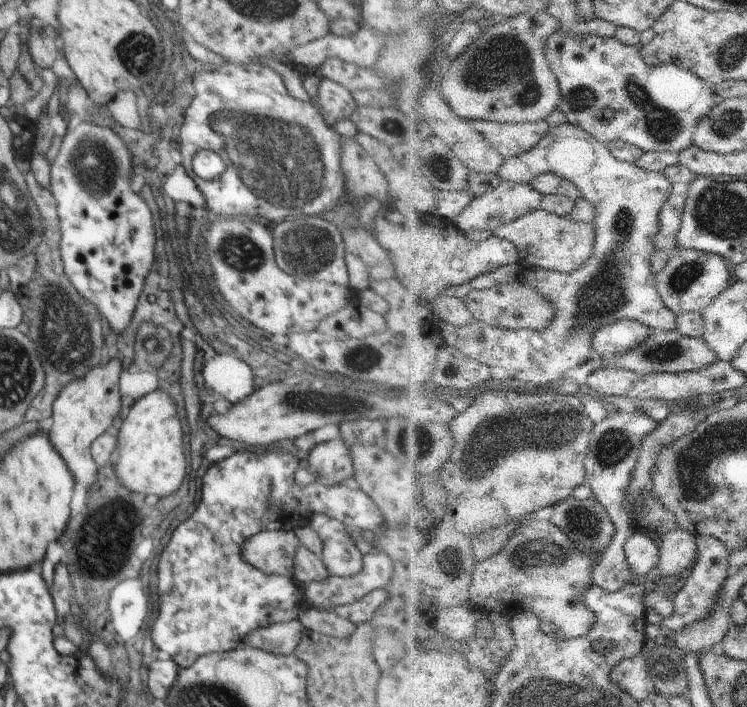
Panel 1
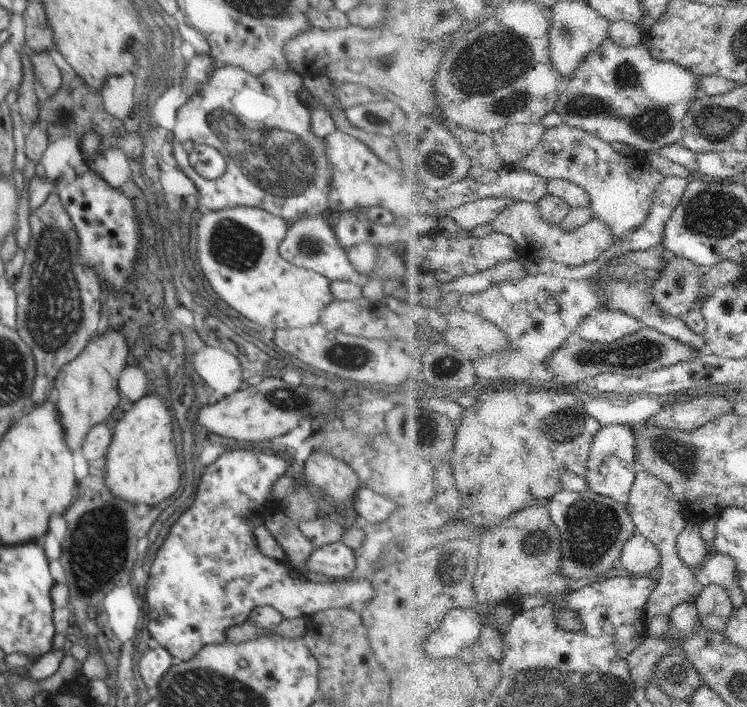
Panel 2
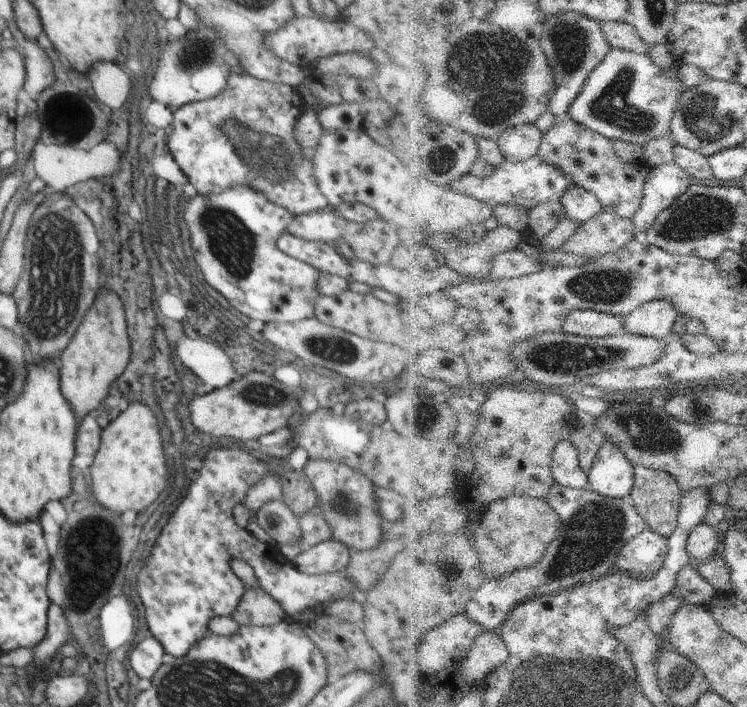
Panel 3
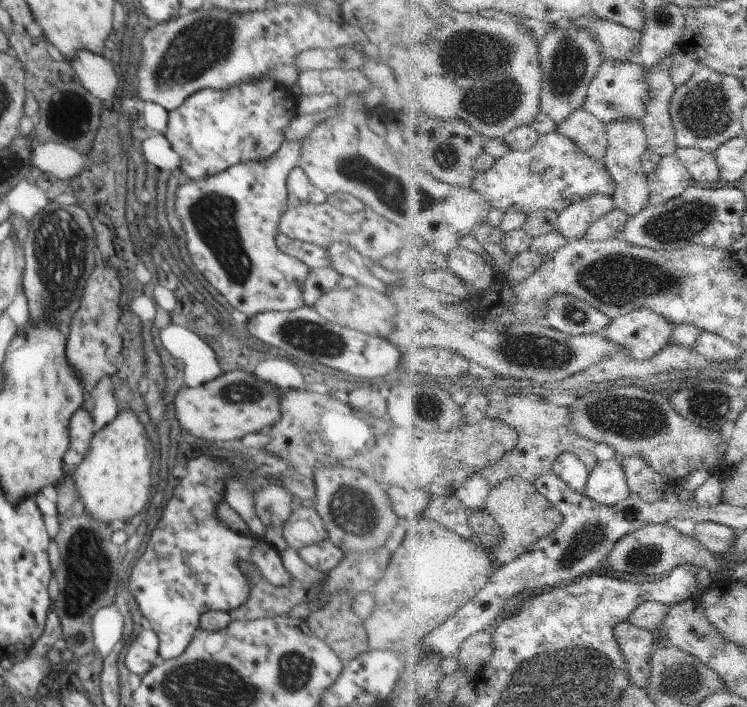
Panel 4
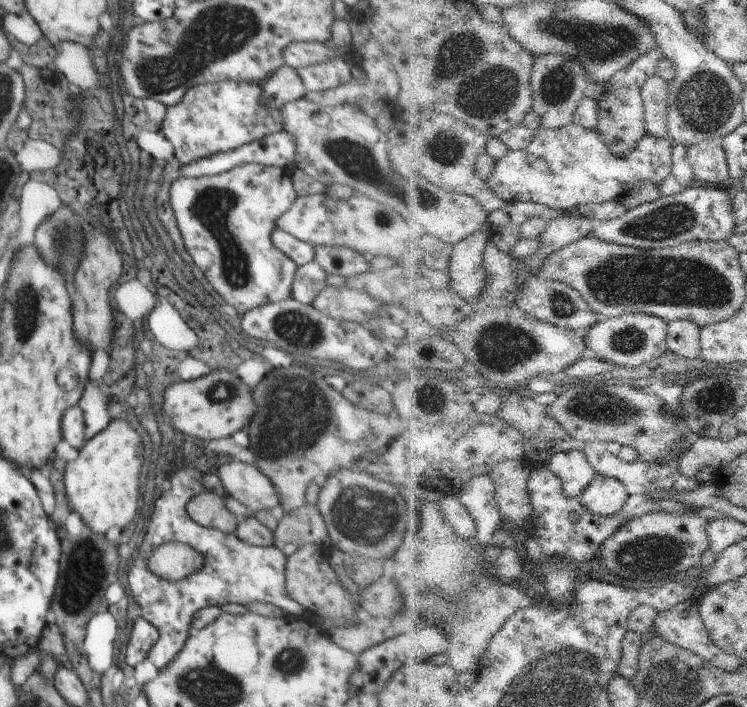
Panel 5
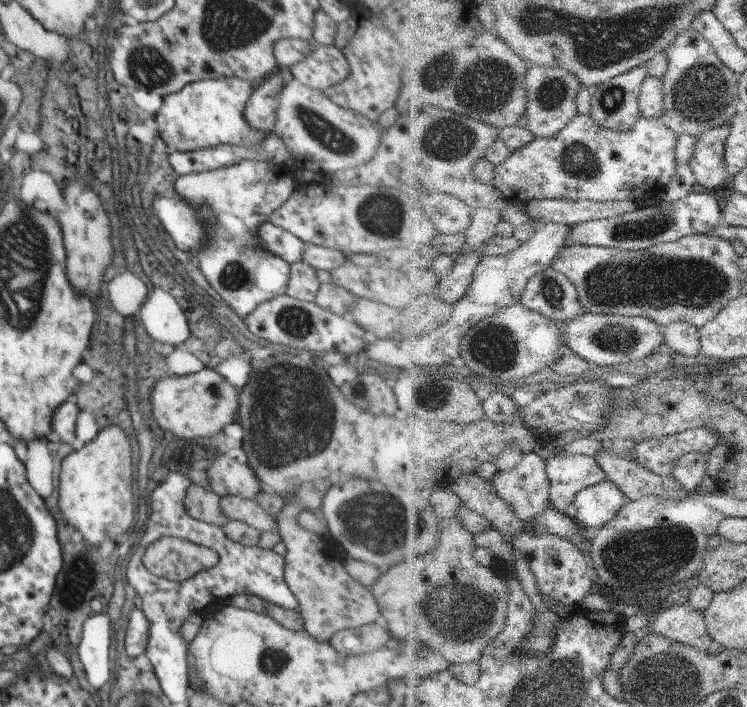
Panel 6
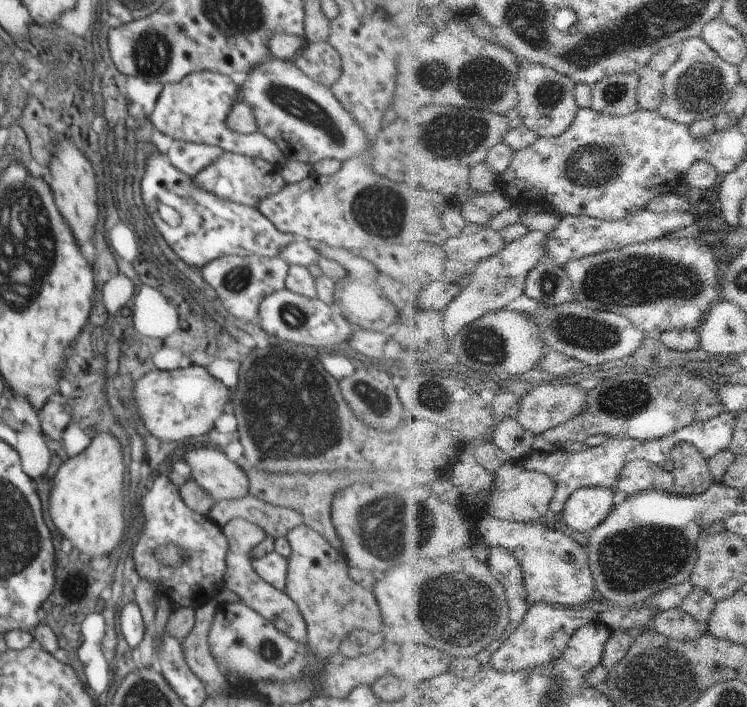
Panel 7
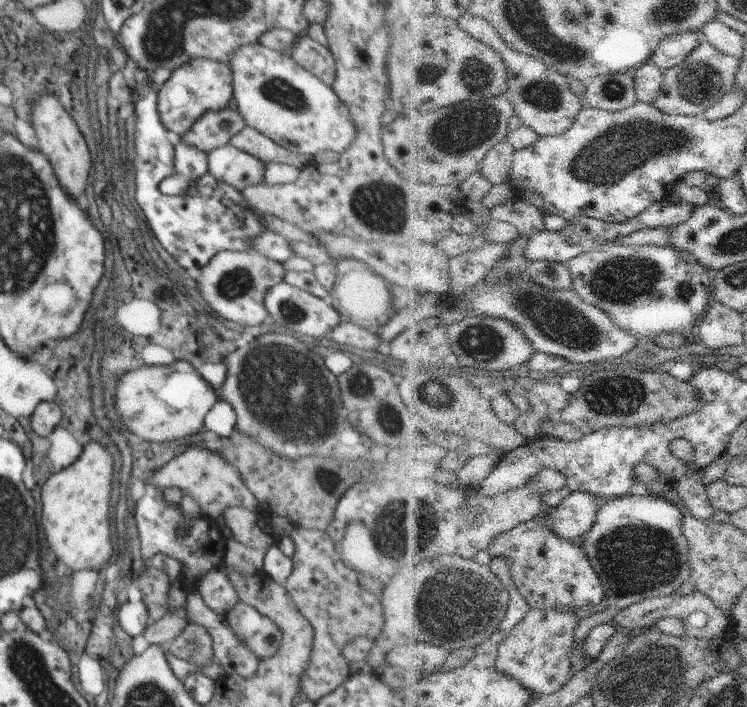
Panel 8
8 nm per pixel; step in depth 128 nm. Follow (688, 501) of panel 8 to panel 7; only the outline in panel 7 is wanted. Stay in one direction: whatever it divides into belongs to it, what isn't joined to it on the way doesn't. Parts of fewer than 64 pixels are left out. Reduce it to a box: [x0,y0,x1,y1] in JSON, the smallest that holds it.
[673,443,715,495]

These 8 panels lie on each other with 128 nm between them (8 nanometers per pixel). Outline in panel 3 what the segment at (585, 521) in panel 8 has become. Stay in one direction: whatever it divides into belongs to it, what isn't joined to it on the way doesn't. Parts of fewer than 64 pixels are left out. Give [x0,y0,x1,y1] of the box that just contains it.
[589,440,637,498]

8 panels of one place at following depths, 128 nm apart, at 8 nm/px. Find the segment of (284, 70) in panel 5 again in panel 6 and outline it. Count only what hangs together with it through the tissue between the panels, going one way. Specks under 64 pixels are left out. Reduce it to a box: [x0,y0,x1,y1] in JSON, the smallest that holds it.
[244,69,288,134]

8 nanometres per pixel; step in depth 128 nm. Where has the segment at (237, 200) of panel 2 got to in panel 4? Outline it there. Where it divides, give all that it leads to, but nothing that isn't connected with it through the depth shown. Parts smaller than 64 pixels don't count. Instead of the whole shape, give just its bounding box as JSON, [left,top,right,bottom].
[165,77,327,207]

